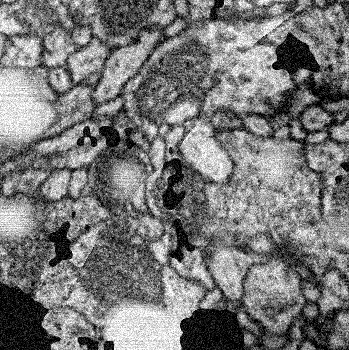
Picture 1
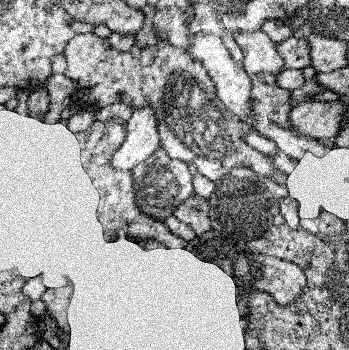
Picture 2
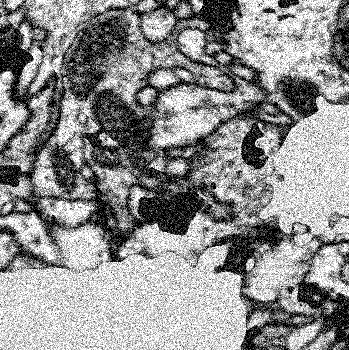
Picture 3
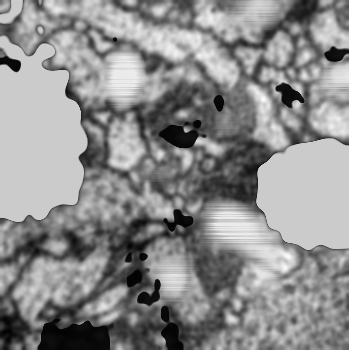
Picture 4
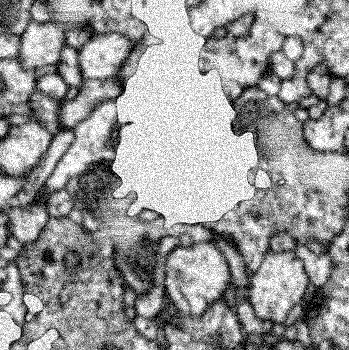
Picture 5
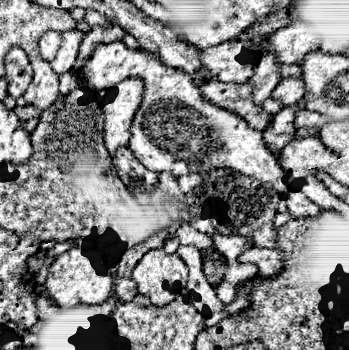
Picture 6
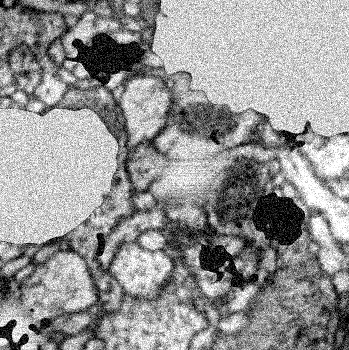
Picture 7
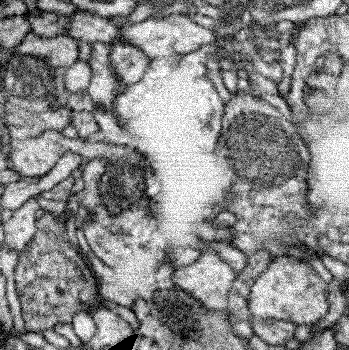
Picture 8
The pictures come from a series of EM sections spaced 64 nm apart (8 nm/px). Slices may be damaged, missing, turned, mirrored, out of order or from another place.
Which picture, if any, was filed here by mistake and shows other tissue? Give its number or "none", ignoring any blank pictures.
3

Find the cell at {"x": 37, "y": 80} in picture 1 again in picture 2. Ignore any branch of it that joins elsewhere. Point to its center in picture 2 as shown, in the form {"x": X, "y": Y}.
{"x": 306, "y": 93}

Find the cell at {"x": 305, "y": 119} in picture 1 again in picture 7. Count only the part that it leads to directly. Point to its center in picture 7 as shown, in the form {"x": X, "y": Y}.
{"x": 28, "y": 71}

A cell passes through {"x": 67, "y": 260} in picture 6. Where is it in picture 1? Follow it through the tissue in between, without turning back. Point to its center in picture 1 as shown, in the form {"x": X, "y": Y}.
{"x": 272, "y": 293}

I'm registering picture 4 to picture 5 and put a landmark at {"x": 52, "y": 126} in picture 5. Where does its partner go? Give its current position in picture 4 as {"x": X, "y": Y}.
{"x": 302, "y": 107}

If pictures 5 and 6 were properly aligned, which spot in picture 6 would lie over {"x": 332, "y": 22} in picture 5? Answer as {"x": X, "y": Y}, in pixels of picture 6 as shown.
{"x": 11, "y": 16}

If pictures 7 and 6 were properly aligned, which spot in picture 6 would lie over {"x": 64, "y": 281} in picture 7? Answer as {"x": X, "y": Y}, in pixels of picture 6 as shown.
{"x": 86, "y": 274}

